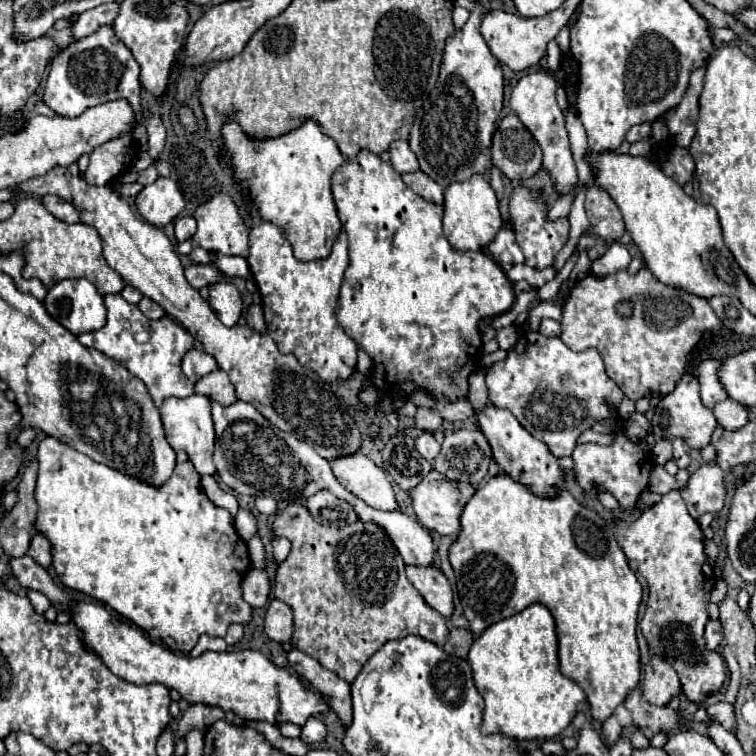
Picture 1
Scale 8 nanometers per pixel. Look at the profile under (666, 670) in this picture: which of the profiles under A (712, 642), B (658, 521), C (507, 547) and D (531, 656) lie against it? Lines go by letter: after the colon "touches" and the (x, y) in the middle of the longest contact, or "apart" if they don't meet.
A: apart
B: touches (671, 667)
C: touches (641, 673)
D: apart

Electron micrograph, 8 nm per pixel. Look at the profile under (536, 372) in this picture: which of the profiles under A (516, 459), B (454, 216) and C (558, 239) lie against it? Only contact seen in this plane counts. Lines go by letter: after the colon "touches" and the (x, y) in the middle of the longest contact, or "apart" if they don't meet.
A: touches (525, 428)
B: apart
C: apart

